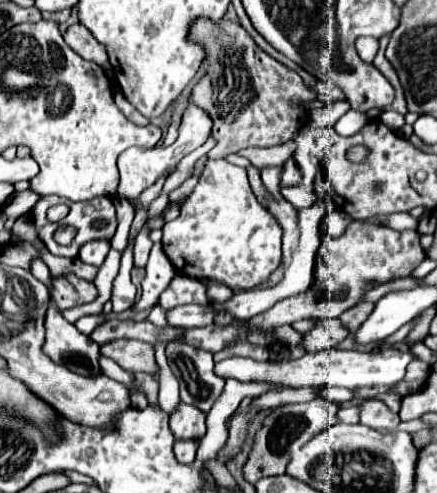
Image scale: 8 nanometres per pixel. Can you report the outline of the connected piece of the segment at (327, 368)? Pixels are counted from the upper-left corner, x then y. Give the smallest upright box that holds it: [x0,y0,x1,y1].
[214,348,412,388]

